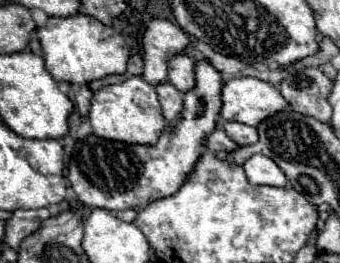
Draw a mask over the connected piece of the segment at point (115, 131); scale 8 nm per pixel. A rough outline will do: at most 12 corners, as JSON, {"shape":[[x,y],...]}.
{"shape":[[142,77],[92,93],[94,135],[154,145],[168,127]]}

